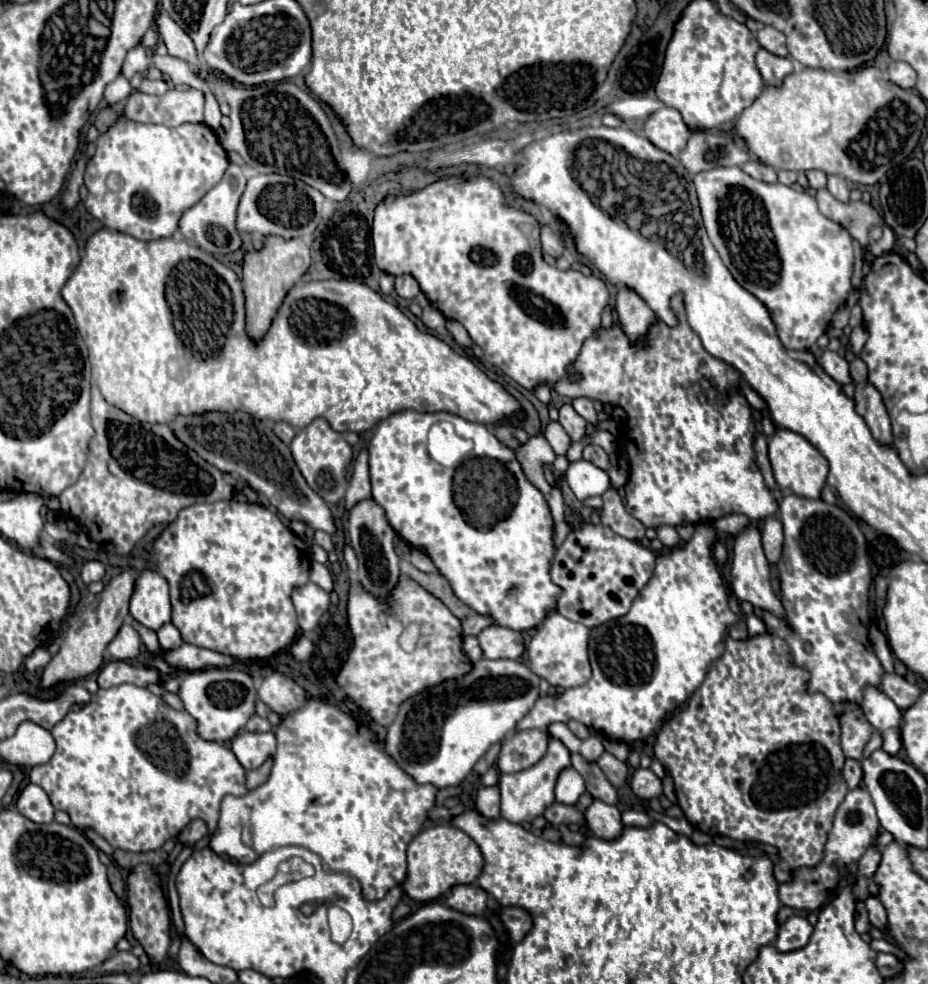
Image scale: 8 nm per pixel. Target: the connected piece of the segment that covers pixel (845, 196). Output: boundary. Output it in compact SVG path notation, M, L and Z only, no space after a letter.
M828 177L828 187L826 187L838 201L850 203L850 189L848 183L842 177Z

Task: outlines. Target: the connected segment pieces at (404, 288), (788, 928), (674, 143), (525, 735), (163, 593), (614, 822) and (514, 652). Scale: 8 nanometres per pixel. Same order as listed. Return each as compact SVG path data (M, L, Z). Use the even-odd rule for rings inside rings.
M398 275L396 277L396 293L404 299L414 299L420 293L420 285L412 275Z
M792 915L788 917L780 929L778 929L778 945L774 943L774 947L782 953L788 953L788 951L796 951L796 949L802 949L810 937L812 937L812 925L808 923L806 917L800 917L800 915Z
M662 107L644 123L644 135L658 149L678 157L690 137L690 131L676 109Z
M540 729L514 731L510 737L502 741L502 749L498 755L498 771L500 773L518 773L532 767L540 757L544 757L550 735Z
M146 569L138 577L134 595L130 599L130 615L150 631L158 631L164 623L170 623L172 605L168 581L160 573Z
M594 799L586 807L584 819L586 819L586 827L596 837L616 837L616 833L620 833L620 829L622 829L618 807L608 805L600 799Z
M490 625L478 635L480 649L488 659L518 659L524 653L524 639L512 629Z

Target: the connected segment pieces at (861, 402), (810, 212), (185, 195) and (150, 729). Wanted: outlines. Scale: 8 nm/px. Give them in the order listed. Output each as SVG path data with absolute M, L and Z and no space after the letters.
M870 381L858 383L858 385L856 385L854 401L856 401L856 411L864 417L866 425L868 425L870 431L872 431L872 435L874 435L878 441L882 441L882 443L892 445L890 417L888 417L886 405L882 403L880 391L878 391Z
M720 167L698 173L694 175L694 187L712 245L734 279L768 307L782 345L786 349L808 349L814 345L827 331L832 315L846 303L852 289L850 279L856 259L852 235L838 223L824 217L812 195L794 191L780 183L768 185L764 181L756 181L740 167Z
M118 121L96 141L96 153L84 175L88 187L86 209L106 227L150 241L172 237L178 221L214 185L220 183L230 161L218 135L204 123L184 123L180 127Z
M126 683L112 689L98 689L88 705L68 713L52 729L56 753L48 763L32 767L30 781L40 785L48 793L54 809L66 811L78 829L92 827L114 849L132 853L156 851L194 819L202 819L212 837L218 829L222 799L226 795L242 797L248 793L244 787L246 769L228 747L200 739L194 729L196 723L186 711L170 709L144 687Z

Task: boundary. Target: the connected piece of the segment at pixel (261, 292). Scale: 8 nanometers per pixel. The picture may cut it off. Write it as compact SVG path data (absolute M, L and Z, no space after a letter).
M268 237L262 251L246 253L242 287L246 297L246 333L252 341L260 341L268 333L284 297L302 279L308 267L310 267L310 249L302 239L280 241L280 237Z

